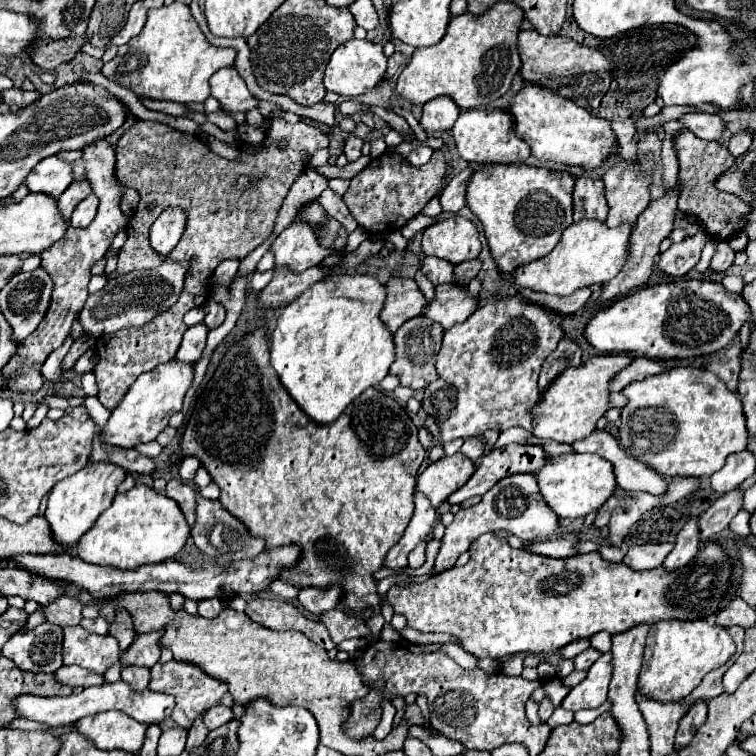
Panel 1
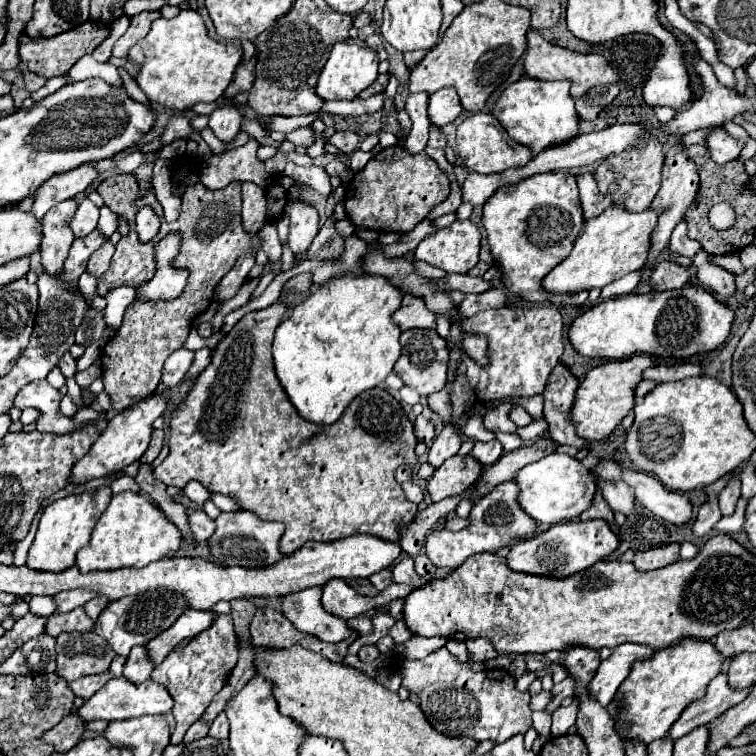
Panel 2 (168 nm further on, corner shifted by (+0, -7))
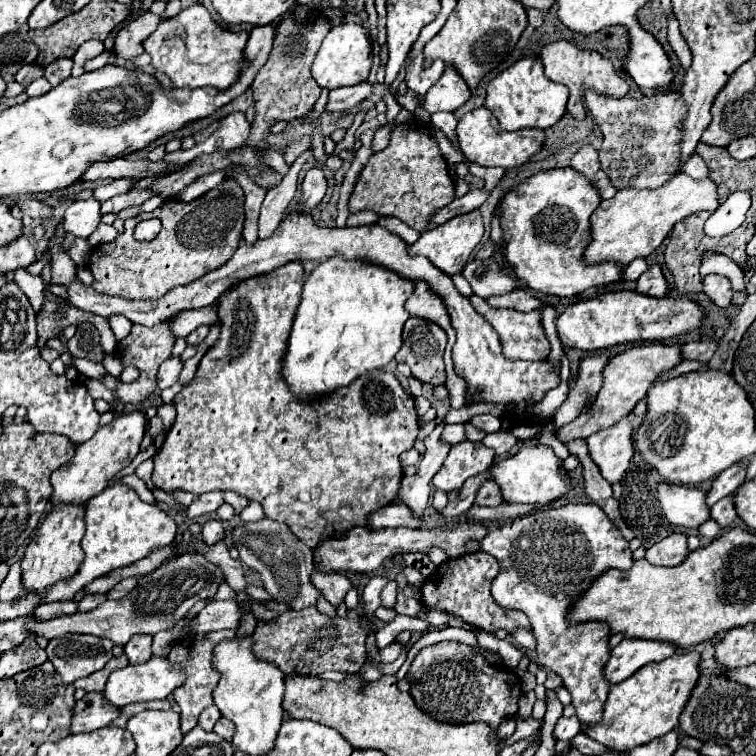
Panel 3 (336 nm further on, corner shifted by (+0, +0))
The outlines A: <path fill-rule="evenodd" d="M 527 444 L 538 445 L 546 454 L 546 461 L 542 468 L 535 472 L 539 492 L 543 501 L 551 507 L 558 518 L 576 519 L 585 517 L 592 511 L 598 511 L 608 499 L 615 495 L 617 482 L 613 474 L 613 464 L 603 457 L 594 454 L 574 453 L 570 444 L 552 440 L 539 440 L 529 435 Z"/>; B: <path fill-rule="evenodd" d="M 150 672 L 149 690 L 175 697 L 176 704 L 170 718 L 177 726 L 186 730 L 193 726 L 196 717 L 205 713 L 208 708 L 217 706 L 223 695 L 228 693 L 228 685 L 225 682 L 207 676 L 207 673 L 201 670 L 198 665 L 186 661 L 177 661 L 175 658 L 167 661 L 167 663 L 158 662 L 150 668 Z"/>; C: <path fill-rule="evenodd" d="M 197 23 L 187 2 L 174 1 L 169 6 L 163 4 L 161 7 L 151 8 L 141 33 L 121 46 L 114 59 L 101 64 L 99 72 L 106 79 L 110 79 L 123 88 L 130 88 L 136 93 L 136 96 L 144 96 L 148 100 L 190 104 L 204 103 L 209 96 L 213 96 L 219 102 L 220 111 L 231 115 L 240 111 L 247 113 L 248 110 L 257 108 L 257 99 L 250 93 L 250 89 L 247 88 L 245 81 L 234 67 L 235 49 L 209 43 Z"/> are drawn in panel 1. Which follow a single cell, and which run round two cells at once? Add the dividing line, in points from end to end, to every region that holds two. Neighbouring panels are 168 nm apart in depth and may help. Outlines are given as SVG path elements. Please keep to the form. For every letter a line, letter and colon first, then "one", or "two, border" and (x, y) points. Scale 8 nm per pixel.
A: two, border (573, 452), (559, 455), (546, 456)
B: one
C: two, border (233, 66), (220, 68), (210, 77), (209, 87), (211, 95)

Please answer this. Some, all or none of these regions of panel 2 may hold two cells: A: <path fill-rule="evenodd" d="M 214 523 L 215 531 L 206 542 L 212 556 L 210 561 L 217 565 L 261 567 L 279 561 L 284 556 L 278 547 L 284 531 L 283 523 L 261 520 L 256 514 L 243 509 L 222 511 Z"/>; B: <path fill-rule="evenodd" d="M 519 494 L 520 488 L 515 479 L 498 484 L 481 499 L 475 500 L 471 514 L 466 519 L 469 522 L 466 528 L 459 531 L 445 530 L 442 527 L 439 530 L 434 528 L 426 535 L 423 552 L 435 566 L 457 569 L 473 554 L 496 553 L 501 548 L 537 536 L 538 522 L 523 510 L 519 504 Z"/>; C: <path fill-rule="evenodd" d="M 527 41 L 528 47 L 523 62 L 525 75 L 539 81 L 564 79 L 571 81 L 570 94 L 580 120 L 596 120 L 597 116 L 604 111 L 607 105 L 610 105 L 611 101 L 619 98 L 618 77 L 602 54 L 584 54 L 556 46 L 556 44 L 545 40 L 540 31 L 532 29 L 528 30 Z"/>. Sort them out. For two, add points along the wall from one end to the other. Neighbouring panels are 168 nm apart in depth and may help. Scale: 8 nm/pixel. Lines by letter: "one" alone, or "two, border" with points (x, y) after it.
A: one
B: one
C: one

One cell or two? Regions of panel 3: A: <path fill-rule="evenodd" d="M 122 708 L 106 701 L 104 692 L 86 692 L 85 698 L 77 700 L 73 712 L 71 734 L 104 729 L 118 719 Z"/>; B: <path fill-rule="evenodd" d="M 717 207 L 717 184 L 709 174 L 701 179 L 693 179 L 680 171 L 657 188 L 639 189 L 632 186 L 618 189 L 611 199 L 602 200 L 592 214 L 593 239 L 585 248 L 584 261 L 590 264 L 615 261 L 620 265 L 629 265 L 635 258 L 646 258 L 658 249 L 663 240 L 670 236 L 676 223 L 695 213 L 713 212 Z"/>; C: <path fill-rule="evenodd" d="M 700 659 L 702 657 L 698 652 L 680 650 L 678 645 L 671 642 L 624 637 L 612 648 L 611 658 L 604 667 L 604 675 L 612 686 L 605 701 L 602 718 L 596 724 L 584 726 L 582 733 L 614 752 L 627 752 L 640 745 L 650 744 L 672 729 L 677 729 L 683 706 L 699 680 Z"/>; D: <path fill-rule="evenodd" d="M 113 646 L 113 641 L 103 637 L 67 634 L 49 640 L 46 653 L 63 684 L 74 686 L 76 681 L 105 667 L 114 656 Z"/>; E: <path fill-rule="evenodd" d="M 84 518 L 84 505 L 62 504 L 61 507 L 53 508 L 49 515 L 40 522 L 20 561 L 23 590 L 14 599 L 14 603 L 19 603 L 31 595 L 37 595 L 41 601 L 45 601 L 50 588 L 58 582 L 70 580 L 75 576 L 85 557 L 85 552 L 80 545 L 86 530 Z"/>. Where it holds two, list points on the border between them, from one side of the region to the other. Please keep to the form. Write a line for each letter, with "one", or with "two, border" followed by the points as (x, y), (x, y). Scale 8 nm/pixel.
A: one
B: one
C: two, border (679, 649), (671, 656), (660, 661), (649, 662), (626, 678), (612, 684)
D: one
E: one

